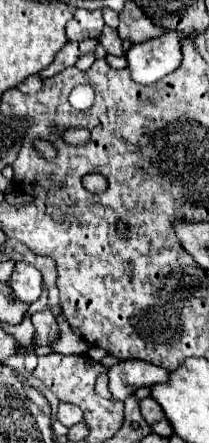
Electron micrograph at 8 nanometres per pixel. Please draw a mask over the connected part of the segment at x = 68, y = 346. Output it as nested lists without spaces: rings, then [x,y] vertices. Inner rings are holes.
[[[54,307],[52,313],[56,313],[56,319],[60,321],[60,339],[52,345],[52,349],[56,353],[64,353],[64,355],[86,355],[90,345],[72,331],[72,327],[68,325],[68,321],[62,315],[62,309]]]

